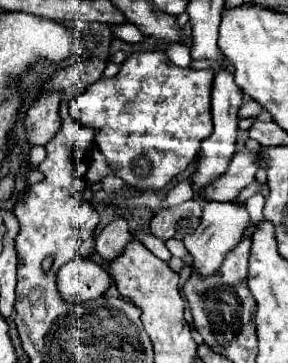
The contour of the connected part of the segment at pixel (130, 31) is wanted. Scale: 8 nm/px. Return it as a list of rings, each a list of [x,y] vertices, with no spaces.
[[[125,22],[121,26],[113,26],[113,32],[115,32],[115,36],[119,36],[121,40],[131,42],[131,44],[139,44],[139,42],[145,40],[145,36],[133,24],[129,24],[129,22]]]

